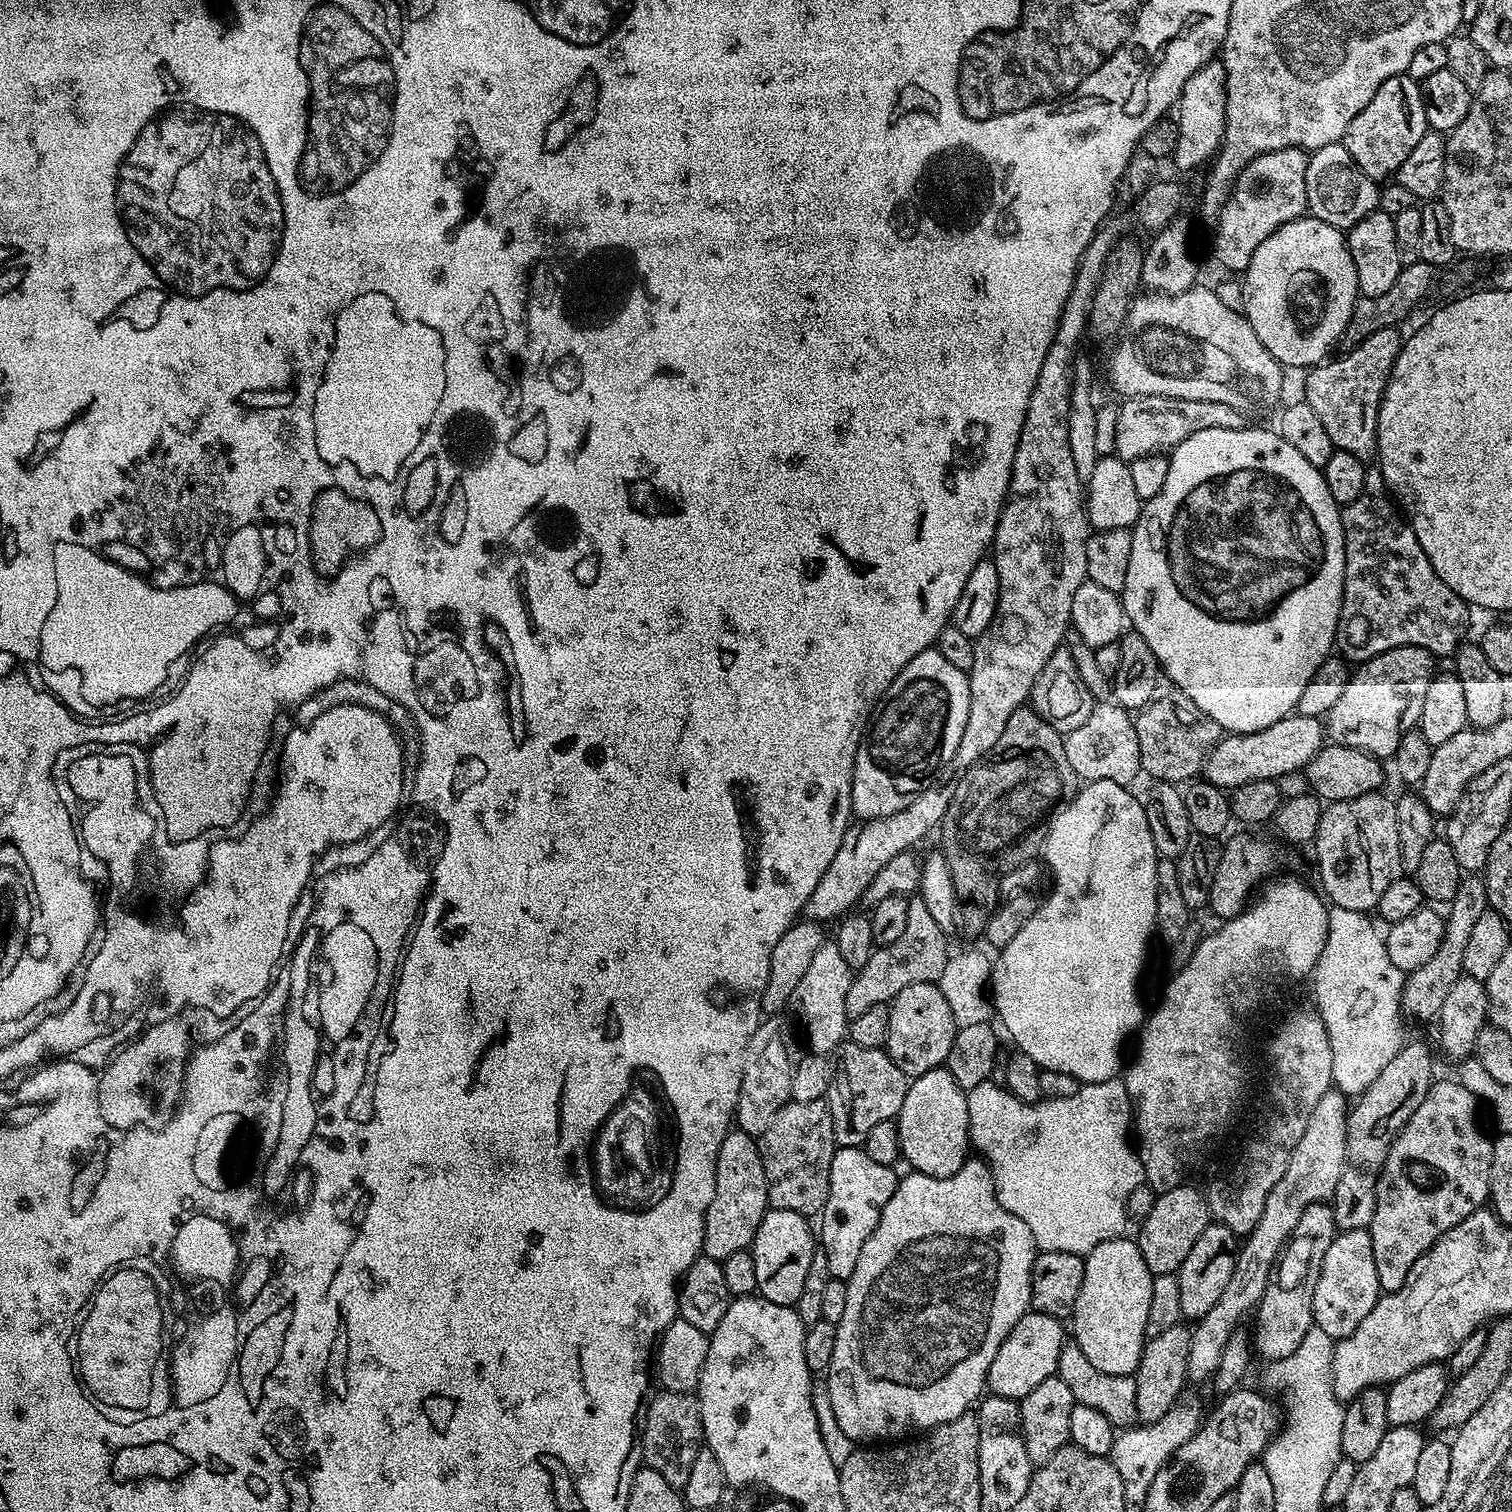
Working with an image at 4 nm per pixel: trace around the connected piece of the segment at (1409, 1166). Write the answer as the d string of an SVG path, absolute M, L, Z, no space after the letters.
M1437 1079L1433 1083L1432 1088L1428 1091L1426 1098L1422 1102L1422 1106L1418 1106L1418 1110L1414 1110L1414 1114L1406 1122L1404 1129L1396 1135L1396 1140L1392 1143L1390 1150L1386 1154L1386 1162L1380 1168L1380 1177L1378 1178L1378 1186L1376 1187L1376 1209L1374 1210L1372 1225L1367 1229L1372 1239L1372 1245L1374 1246L1374 1267L1378 1269L1378 1282L1380 1283L1381 1293L1397 1292L1406 1282L1406 1274L1410 1274L1414 1262L1418 1262L1418 1258L1423 1252L1428 1251L1451 1228L1458 1226L1458 1222L1470 1218L1470 1214L1474 1214L1479 1208L1485 1207L1489 1203L1488 1183L1490 1182L1492 1140L1490 1136L1487 1136L1480 1129L1480 1112L1482 1113L1482 1108L1476 1099L1476 1095L1470 1090L1466 1090L1464 1084L1457 1082L1455 1079L1452 1080Z

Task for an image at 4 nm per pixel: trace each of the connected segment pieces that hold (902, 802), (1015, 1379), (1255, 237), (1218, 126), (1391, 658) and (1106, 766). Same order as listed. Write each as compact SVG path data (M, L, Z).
M935 648L922 650L918 658L910 658L896 675L894 682L881 696L864 738L858 746L856 765L852 775L852 810L861 821L878 820L890 814L898 814L913 796L928 787L940 774L940 770L954 758L962 730L966 730L966 718L970 714L970 686L968 673L958 670Z
M1029 1310L1016 1323L1014 1330L998 1346L998 1354L994 1354L994 1362L988 1371L987 1391L994 1396L1021 1401L1030 1390L1034 1390L1046 1378L1057 1375L1056 1367L1066 1343L1066 1328L1061 1321L1055 1320L1050 1314L1042 1314Z
M1283 148L1255 156L1240 172L1236 185L1222 206L1216 231L1216 260L1224 268L1242 274L1254 258L1254 250L1274 230L1308 212L1306 166L1309 153L1303 148Z
M1220 62L1203 64L1186 82L1178 101L1180 113L1174 116L1178 130L1177 145L1170 157L1171 163L1176 163L1182 171L1200 168L1209 163L1220 151L1224 142L1224 127L1226 126L1226 74L1224 65Z
M1418 646L1386 650L1363 661L1349 675L1346 690L1326 717L1326 736L1331 743L1350 746L1377 758L1395 757L1402 734L1419 725L1422 701L1430 686L1434 669L1431 652Z
M1112 700L1093 705L1086 722L1064 736L1064 749L1077 779L1084 782L1112 781L1128 786L1142 770L1135 721L1127 709Z

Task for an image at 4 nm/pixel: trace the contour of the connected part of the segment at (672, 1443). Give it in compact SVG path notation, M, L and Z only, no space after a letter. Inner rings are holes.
M663 1390L657 1392L657 1396L652 1400L652 1405L650 1405L651 1400L647 1405L646 1415L642 1420L643 1463L647 1467L658 1470L658 1474L662 1474L662 1478L666 1478L670 1486L682 1490L688 1481L694 1457L704 1444L700 1402L690 1392L665 1392Z

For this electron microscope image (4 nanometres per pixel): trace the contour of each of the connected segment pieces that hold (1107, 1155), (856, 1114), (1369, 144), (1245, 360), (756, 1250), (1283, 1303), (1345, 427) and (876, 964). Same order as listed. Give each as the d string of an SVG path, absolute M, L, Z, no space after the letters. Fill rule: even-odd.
M1123 1079L1081 1084L1074 1098L1049 1099L1035 1104L1022 1102L992 1080L982 1082L978 1088L967 1089L967 1093L971 1147L978 1148L979 1155L991 1167L998 1202L1030 1226L1039 1251L1058 1250L1084 1256L1094 1250L1098 1242L1129 1231L1128 1199L1132 1192L1139 1190L1140 1184L1142 1188L1145 1179L1140 1153L1130 1139L1134 1109Z
M851 1042L841 1044L834 1060L834 1083L830 1093L837 1145L859 1148L877 1122L896 1120L908 1093L909 1083L909 1077L894 1066L884 1048L858 1046Z
M1405 74L1386 78L1386 82L1378 86L1378 94L1366 102L1366 110L1359 112L1354 122L1350 122L1342 143L1346 150L1350 150L1350 158L1354 158L1354 162L1369 178L1384 182L1395 177L1402 162L1410 158L1410 150L1418 146L1427 131L1429 126L1420 84Z
M1200 287L1187 288L1177 296L1137 295L1128 311L1126 331L1115 341L1116 349L1108 360L1108 380L1113 390L1121 392L1124 398L1165 396L1216 402L1243 414L1270 407L1284 388L1285 369L1272 357L1270 350L1258 342L1258 334L1254 334L1254 326L1250 326L1243 311L1236 309L1235 312L1218 293Z
M769 1208L765 1212L750 1249L758 1273L756 1292L763 1299L789 1306L795 1306L798 1302L802 1286L806 1286L806 1274L810 1274L810 1262L814 1262L814 1254L818 1251L813 1225L811 1228L808 1224L811 1223L806 1217L794 1214L794 1210Z
M1331 1203L1306 1206L1302 1218L1298 1218L1298 1226L1294 1226L1287 1244L1280 1251L1274 1278L1269 1280L1260 1303L1254 1309L1254 1352L1264 1362L1281 1360L1298 1350L1298 1346L1302 1346L1302 1338L1306 1338L1314 1326L1314 1286L1318 1286L1318 1274L1322 1274L1322 1258L1326 1258L1326 1250L1330 1250L1330 1242L1334 1242L1337 1235Z
M1383 328L1362 341L1357 348L1347 349L1344 356L1337 355L1316 365L1304 380L1303 403L1318 414L1326 434L1330 434L1333 449L1354 454L1354 458L1368 462L1376 456L1376 423L1378 410L1400 353L1402 336L1396 328Z
M918 898L909 899L906 930L902 938L890 942L890 946L877 948L870 962L866 962L866 966L853 975L850 990L846 990L846 1014L849 1021L858 1018L858 1014L866 1014L870 1006L891 1005L892 999L902 994L906 986L936 982L950 957L948 940L949 933L944 932L938 922L934 922L930 910L926 910L926 902Z

